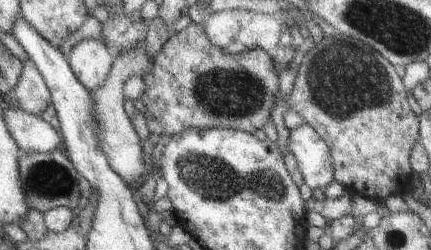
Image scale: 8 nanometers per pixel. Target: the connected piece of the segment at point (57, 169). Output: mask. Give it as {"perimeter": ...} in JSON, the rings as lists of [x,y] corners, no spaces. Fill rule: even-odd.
{"perimeter":[[[61,148],[48,152],[28,152],[18,160],[18,174],[21,189],[27,195],[25,203],[31,210],[37,210],[41,214],[59,206],[72,210],[83,202],[77,185],[77,170]]]}

